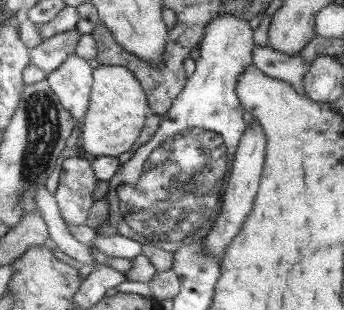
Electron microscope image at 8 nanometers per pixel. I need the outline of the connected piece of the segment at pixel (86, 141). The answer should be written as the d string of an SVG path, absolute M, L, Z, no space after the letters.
M99 65L92 70L88 111L80 128L81 148L93 157L118 157L128 152L136 143L141 128L144 128L147 117L151 114L147 97L135 74L121 66Z

